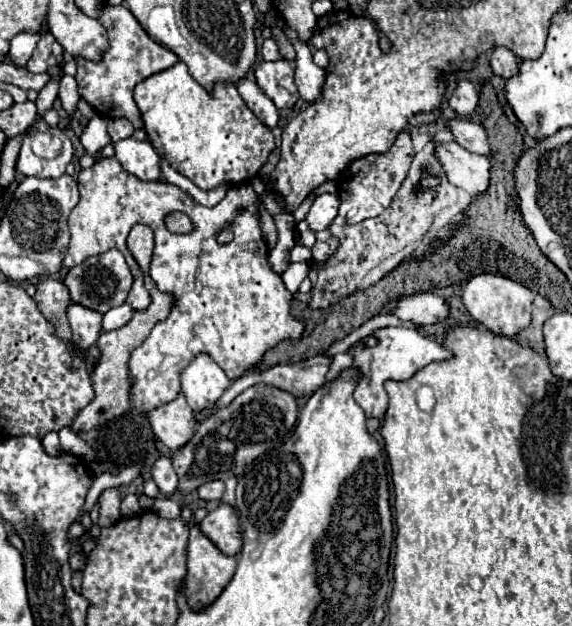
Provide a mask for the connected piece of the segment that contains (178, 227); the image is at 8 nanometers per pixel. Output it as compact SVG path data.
M171 213L167 219L165 219L169 231L176 234L187 234L193 229L193 224L189 217L185 213Z

